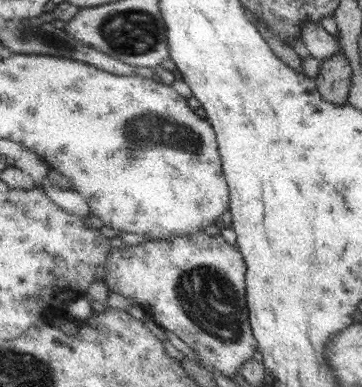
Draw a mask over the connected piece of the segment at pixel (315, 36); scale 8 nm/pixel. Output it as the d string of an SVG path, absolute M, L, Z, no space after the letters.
M305 21L301 25L301 38L308 54L320 63L343 50L341 44L336 42L335 36L328 34L318 22Z

